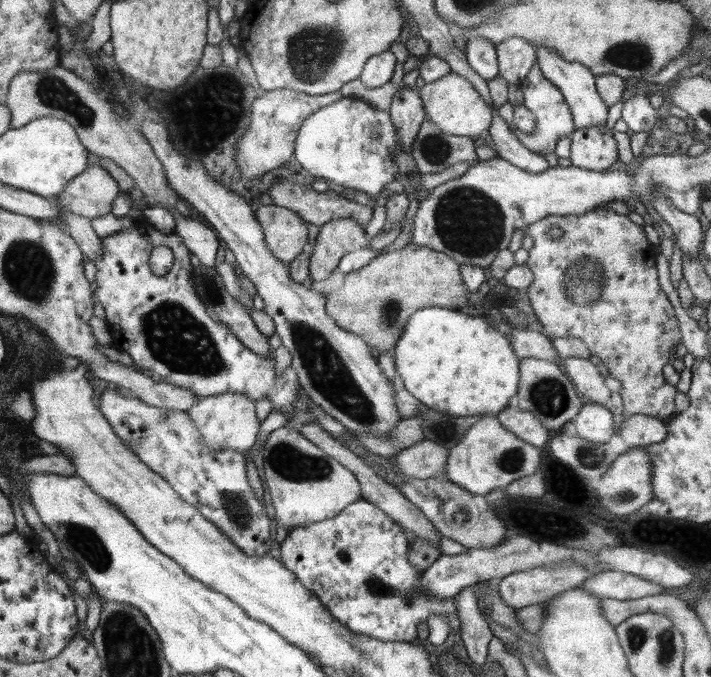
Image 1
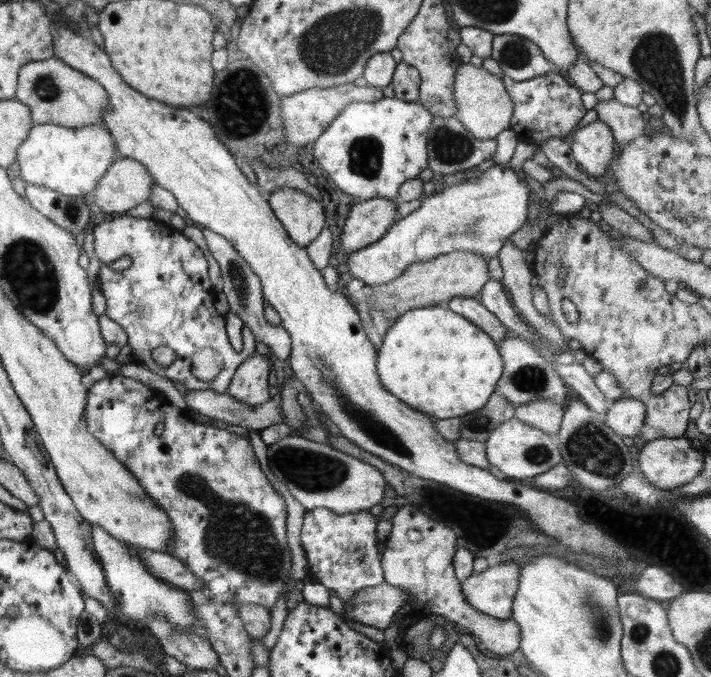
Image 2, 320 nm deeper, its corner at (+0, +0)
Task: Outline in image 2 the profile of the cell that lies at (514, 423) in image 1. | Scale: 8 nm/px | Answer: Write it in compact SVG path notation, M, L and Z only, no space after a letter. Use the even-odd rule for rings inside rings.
M536 400L516 406L515 417L555 437L560 430L564 411L563 406L554 404L552 400Z

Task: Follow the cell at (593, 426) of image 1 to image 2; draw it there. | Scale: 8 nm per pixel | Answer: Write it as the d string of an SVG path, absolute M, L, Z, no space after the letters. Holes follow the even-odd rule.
M622 398L607 406L607 413L602 416L606 424L624 440L632 442L642 430L646 408L634 399Z

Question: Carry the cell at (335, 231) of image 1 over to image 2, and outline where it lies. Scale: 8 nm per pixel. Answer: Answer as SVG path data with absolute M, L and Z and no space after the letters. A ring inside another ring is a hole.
M387 198L360 200L351 206L341 234L343 249L351 253L377 241L396 221L397 204Z

